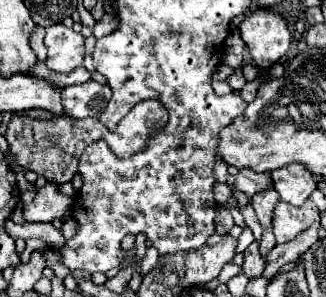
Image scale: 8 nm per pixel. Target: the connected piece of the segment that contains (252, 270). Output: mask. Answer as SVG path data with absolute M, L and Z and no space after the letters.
M254 241L254 243L250 243L248 249L244 251L242 271L244 271L244 275L246 275L248 279L252 279L252 277L258 277L258 275L262 273L262 269L264 269L264 259L262 259L262 255L260 255L260 251L258 251L258 243Z

